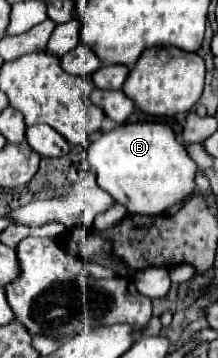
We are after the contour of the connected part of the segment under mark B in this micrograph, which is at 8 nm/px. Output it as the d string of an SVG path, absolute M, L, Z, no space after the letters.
M146 121L118 125L92 141L88 161L98 175L98 185L134 215L164 215L170 207L196 193L194 177L198 167L166 123Z

